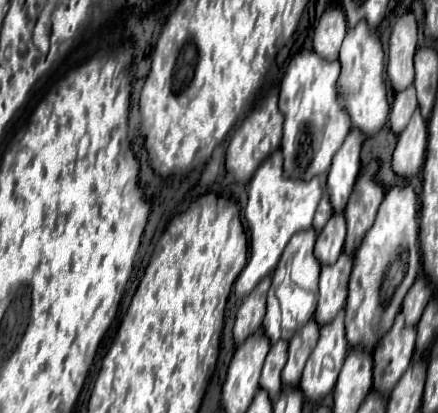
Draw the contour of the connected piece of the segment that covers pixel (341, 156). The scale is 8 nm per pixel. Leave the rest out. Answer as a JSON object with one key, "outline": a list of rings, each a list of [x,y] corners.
{"outline":[[[353,129],[347,135],[341,149],[335,153],[331,169],[327,173],[327,193],[329,193],[331,205],[337,213],[345,211],[353,185],[359,177],[361,145],[363,145],[363,135],[359,135],[359,131]]]}

